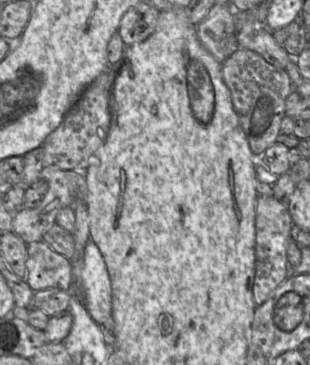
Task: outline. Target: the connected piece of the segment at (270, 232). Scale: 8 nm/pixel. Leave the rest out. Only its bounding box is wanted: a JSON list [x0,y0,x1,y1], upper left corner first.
[253,196,292,306]

